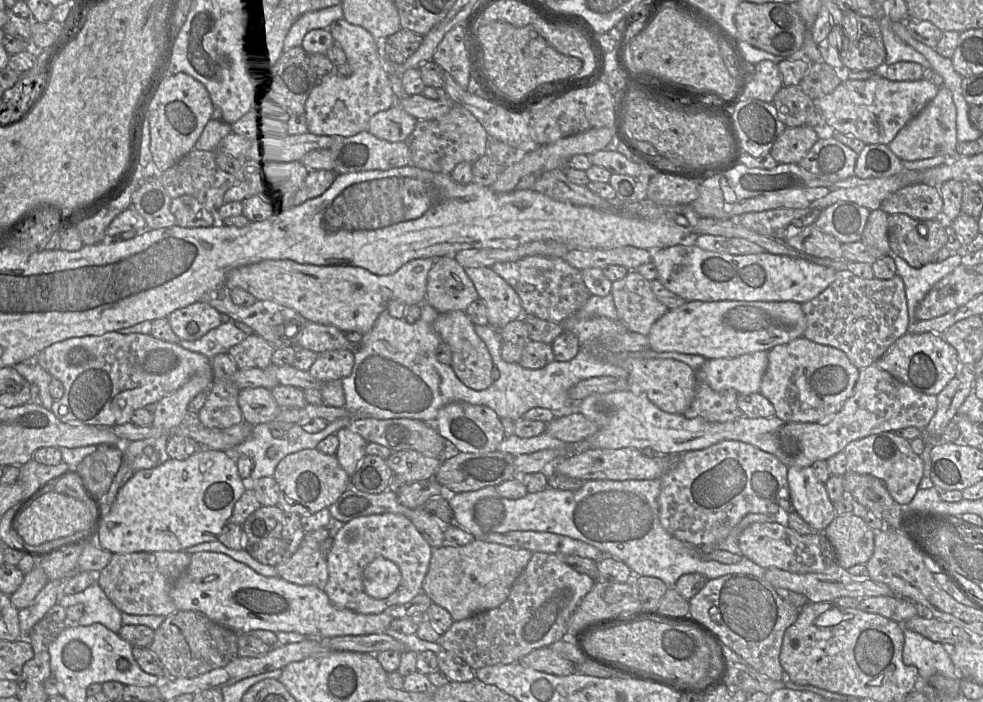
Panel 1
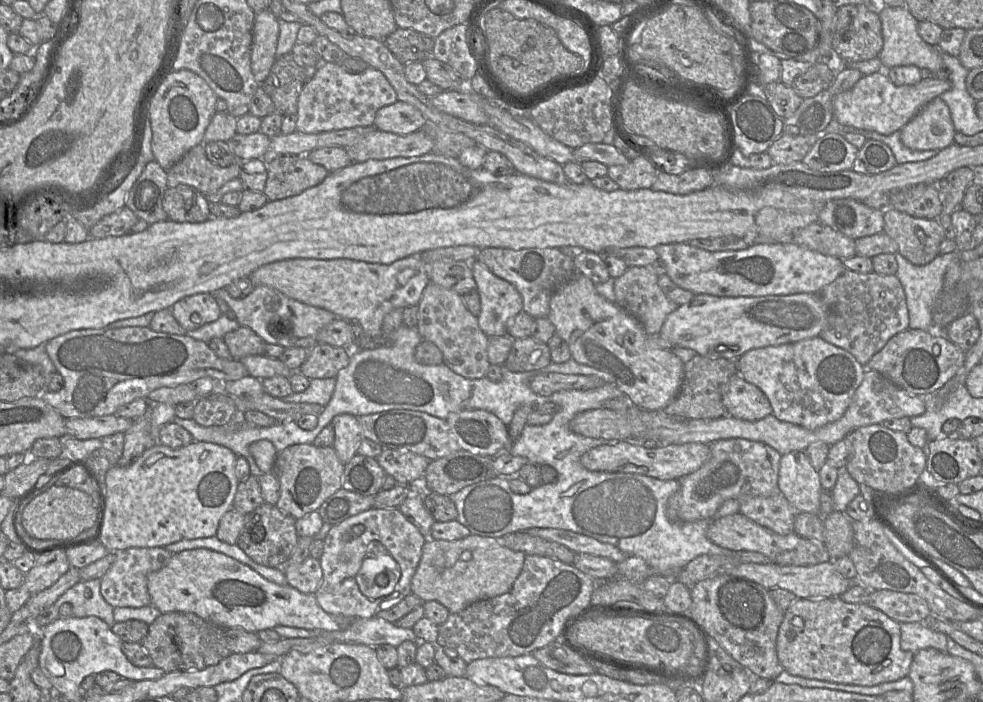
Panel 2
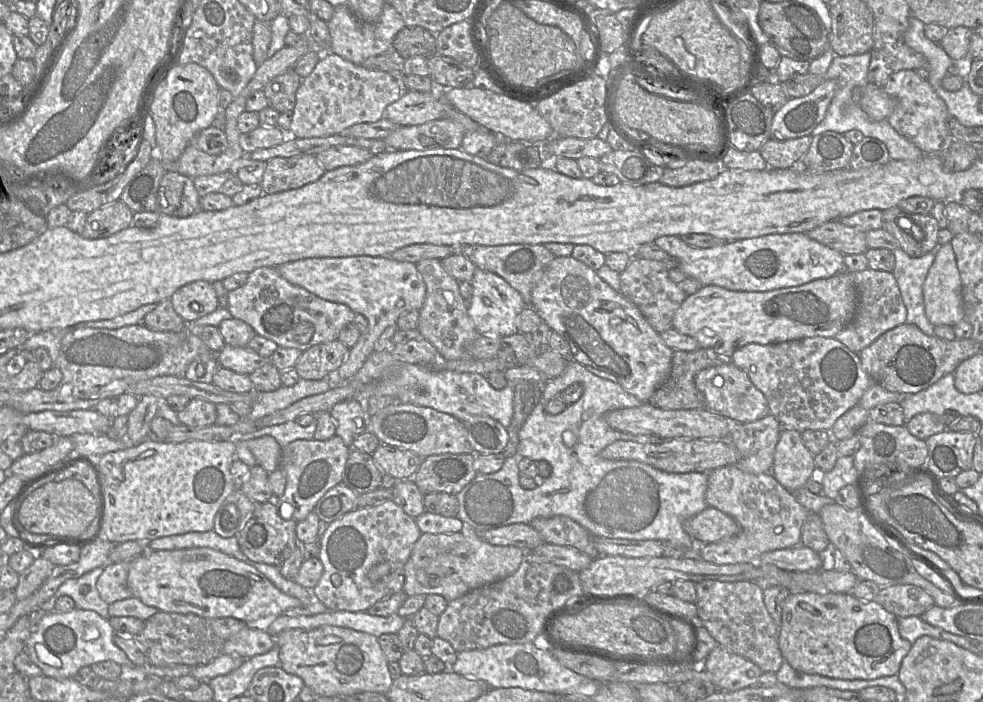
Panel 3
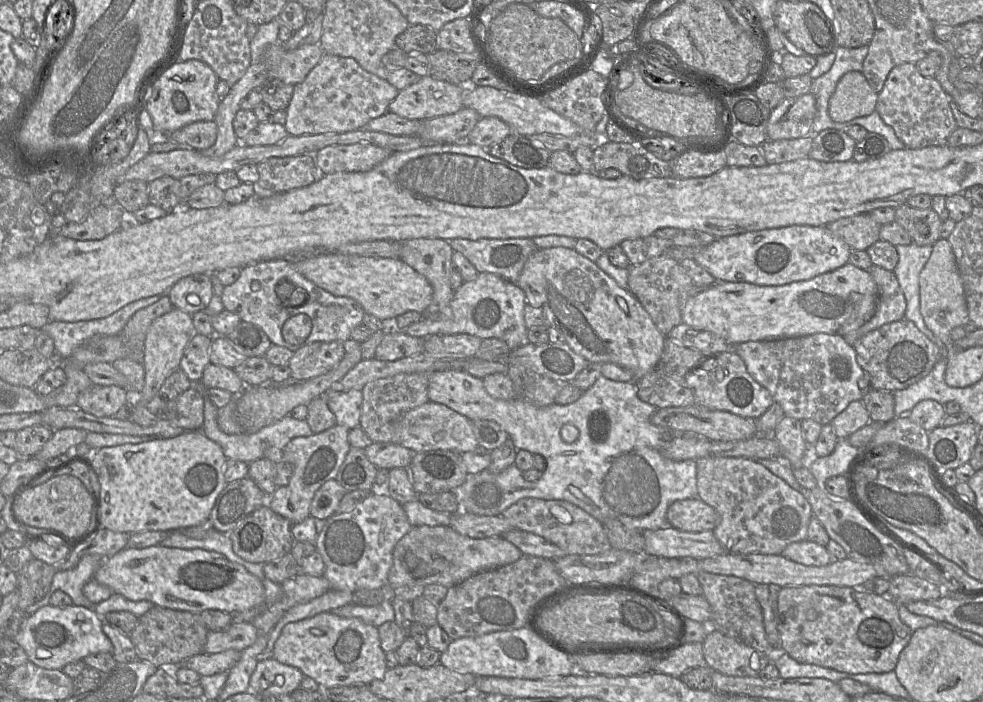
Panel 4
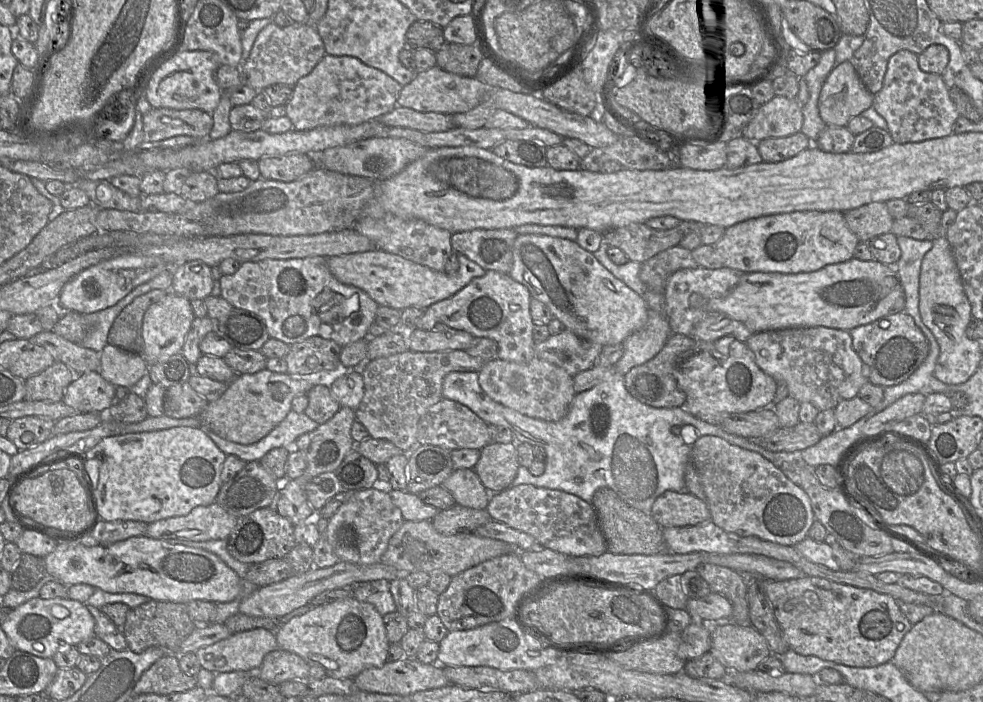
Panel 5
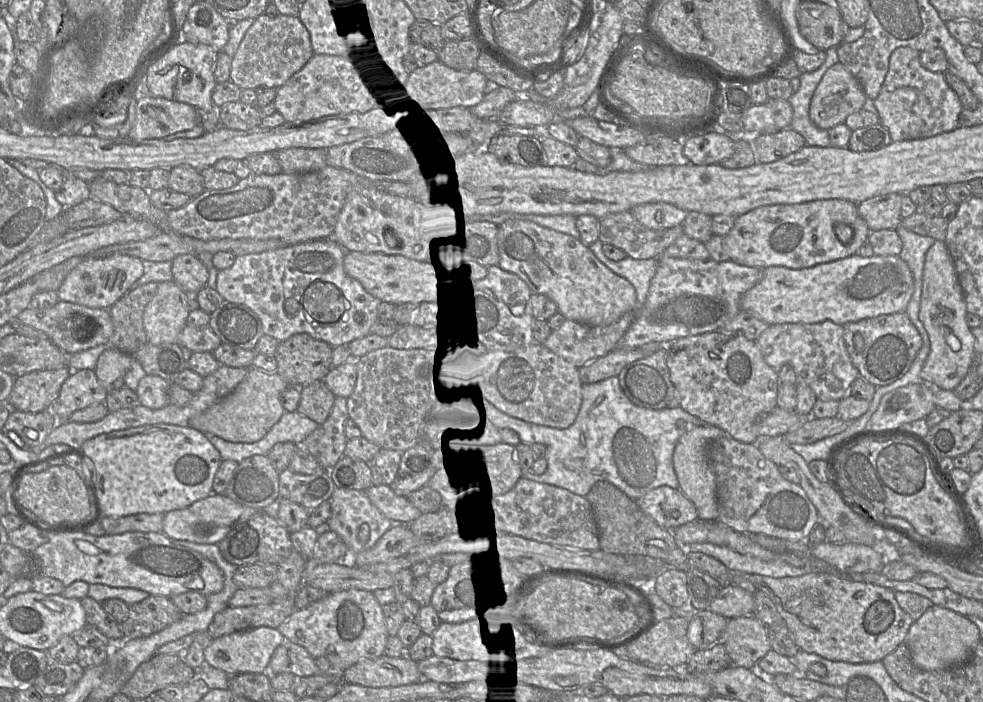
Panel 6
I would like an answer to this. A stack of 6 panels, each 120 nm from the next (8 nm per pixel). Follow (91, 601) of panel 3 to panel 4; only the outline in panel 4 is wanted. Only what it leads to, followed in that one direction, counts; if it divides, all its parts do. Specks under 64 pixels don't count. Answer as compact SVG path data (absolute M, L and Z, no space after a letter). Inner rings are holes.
M87 555L72 569L56 570L47 594L41 600L22 611L25 611L27 615L32 615L41 607L50 605L50 597L56 590L67 593L74 605L93 609L94 604L84 595L83 587L94 577L103 560L104 558L99 555Z

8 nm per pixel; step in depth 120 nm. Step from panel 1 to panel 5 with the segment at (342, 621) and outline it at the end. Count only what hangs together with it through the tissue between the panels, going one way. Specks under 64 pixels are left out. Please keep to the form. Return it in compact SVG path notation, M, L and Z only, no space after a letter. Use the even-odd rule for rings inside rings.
M146 535L130 537L110 545L85 546L79 541L57 543L53 552L45 556L47 573L65 586L89 584L109 593L133 593L149 599L186 604L192 600L214 603L231 602L242 591L243 580L215 554L201 548L169 544L163 539Z

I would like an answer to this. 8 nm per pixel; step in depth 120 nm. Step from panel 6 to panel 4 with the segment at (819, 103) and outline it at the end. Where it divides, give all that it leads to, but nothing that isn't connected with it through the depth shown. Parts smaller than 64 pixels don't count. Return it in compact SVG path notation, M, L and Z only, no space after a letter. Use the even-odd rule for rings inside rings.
M850 71L838 81L828 103L828 114L834 122L849 122L876 110L877 93L862 72Z

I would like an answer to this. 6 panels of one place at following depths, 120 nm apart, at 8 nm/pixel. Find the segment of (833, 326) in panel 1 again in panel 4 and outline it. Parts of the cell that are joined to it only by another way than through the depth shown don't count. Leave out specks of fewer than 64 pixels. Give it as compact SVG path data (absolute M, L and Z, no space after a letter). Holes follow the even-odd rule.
M873 264L868 271L878 287L877 307L869 321L856 331L843 336L850 345L885 324L905 318L906 300L894 272Z

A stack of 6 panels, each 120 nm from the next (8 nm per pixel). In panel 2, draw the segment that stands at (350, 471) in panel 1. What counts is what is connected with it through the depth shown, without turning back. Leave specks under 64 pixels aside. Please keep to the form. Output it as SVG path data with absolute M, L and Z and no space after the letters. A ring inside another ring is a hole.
M351 414L336 415L331 422L335 439L333 447L340 461L345 465L357 454L357 449L364 435L358 418Z

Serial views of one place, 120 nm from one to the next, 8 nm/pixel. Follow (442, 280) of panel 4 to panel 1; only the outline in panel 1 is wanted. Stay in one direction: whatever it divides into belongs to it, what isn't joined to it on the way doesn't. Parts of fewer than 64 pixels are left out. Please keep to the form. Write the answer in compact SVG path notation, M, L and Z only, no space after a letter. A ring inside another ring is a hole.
M465 311L439 314L433 323L433 329L440 336L442 342L449 345L452 353L451 367L466 386L480 391L493 383L491 378L491 371L494 366L492 357L484 341L475 332L474 323Z

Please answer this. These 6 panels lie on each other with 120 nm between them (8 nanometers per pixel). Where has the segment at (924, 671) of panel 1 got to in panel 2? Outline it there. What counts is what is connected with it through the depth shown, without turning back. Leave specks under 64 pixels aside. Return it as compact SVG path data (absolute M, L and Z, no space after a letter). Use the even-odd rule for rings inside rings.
M926 621L900 623L900 647L913 654L924 648L935 648L947 652L947 635L935 632L925 625Z

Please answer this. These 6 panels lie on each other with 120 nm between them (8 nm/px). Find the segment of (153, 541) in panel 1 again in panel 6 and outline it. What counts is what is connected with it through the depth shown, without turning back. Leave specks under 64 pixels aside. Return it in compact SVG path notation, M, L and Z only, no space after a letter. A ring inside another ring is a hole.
M171 424L101 434L85 441L81 448L92 461L99 504L108 517L184 509L213 493L213 480L222 461L205 433Z

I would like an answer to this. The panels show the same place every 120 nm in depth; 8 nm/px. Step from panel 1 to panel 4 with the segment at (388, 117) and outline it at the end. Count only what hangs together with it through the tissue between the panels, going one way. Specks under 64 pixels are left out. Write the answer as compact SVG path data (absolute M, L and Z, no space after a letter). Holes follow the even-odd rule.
M431 75L420 77L414 84L400 90L389 104L388 111L413 120L427 120L459 111L463 106L463 85L439 80Z

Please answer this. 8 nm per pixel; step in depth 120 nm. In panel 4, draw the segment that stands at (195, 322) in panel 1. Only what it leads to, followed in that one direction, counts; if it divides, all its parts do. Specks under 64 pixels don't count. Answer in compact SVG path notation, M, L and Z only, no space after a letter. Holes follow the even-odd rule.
M195 274L176 282L168 295L174 308L191 316L205 310L213 297L212 278L210 274Z

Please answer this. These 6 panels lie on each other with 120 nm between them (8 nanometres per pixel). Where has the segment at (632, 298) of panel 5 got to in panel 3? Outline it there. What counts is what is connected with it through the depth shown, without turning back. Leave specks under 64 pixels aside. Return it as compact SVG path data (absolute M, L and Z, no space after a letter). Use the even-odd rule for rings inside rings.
M571 255L555 257L550 265L544 270L540 280L532 289L531 306L536 310L542 321L546 323L551 330L558 333L568 342L571 351L570 360L579 362L586 367L596 368L613 375L617 379L617 382L615 383L621 385L626 392L637 397L640 401L643 402L643 404L648 403L654 392L669 378L674 351L663 342L660 334L653 329L640 310L631 301L629 301L620 292L615 291L611 286L603 281L595 270L583 262L573 258Z

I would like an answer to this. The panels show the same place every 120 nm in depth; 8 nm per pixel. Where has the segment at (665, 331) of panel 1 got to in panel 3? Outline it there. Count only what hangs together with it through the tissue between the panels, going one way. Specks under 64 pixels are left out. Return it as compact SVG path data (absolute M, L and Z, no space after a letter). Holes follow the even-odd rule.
M846 269L830 278L767 292L732 291L720 286L706 285L686 297L674 315L672 327L695 339L700 348L732 356L737 349L750 343L769 345L816 336L835 337L853 320L856 305L857 295L852 275Z

